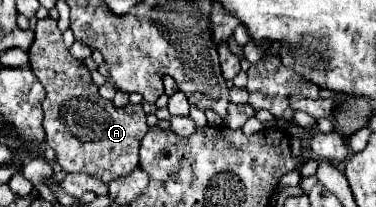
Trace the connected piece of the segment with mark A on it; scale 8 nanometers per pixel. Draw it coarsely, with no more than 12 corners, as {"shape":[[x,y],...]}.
{"shape":[[37,21],[29,67],[67,173],[111,183],[139,163],[141,105],[117,109]]}

